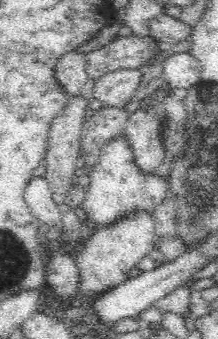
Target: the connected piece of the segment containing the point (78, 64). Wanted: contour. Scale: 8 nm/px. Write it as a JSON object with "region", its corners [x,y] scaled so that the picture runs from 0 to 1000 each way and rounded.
{"region":[[[339,147],[280,165],[252,195],[252,233],[307,271],[312,292],[349,283],[404,236],[394,192],[394,162]]]}

